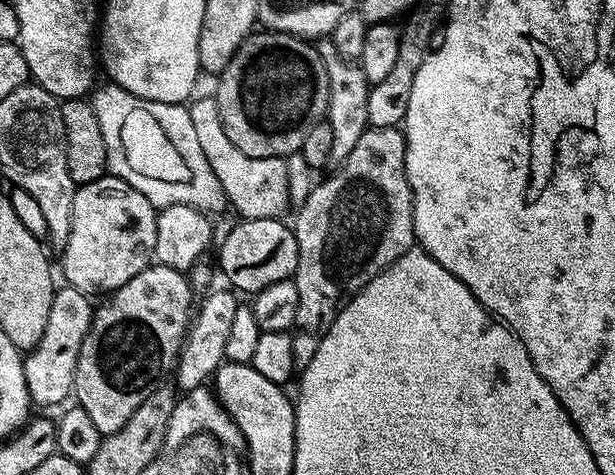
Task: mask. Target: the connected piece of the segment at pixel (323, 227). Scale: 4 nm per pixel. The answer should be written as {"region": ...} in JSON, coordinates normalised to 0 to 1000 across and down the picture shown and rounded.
{"region":[[[649,267],[598,269],[593,284],[574,309],[567,335],[550,349],[540,373],[527,377],[520,389],[506,398],[506,408],[493,423],[486,451],[476,463],[480,501],[486,522],[486,543],[476,585],[483,604],[483,672],[476,686],[476,764],[481,779],[502,773],[522,714],[548,672],[556,651],[615,575],[623,575],[646,545],[670,531],[676,514],[672,478],[672,402],[659,360],[659,318],[662,293],[657,274]]]}

